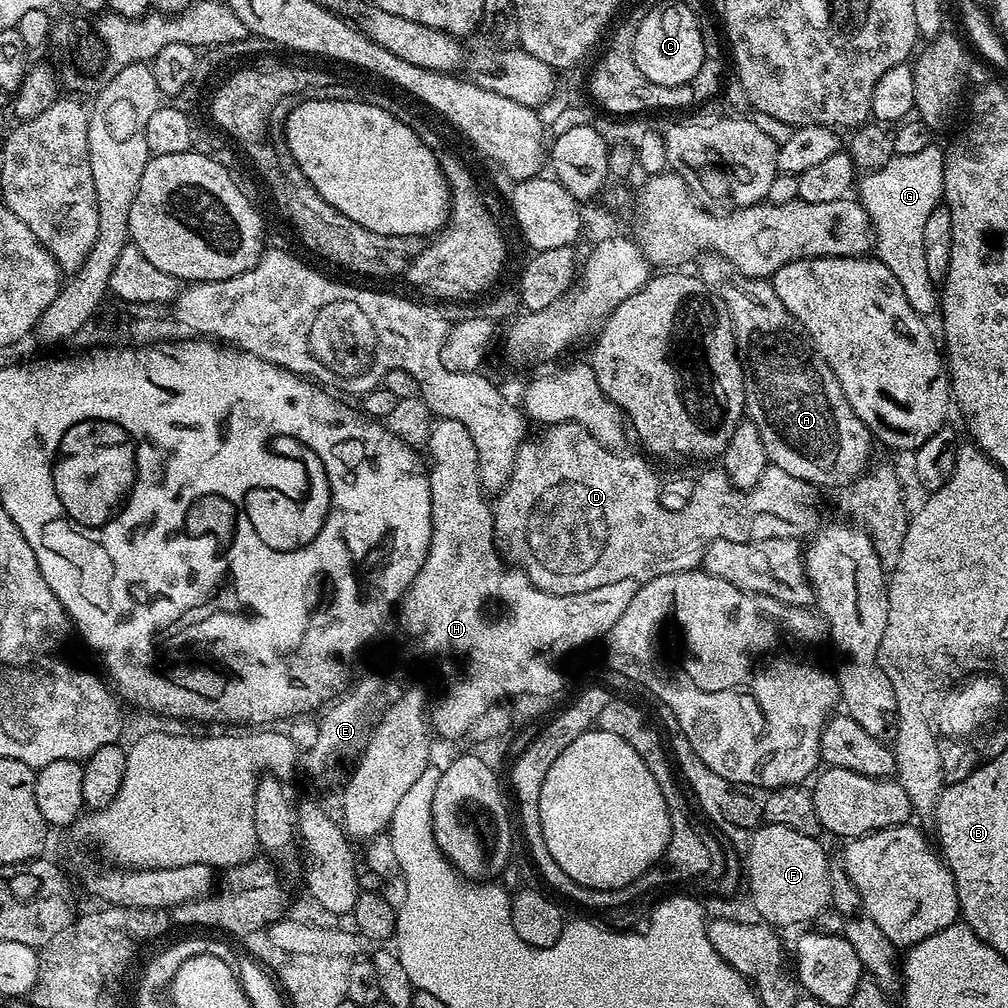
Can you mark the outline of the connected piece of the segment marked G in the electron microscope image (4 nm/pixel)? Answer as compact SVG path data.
M933 142L919 154L895 155L890 162L886 162L886 166L865 171L863 173L864 181L862 181L862 176L858 184L860 205L866 210L868 219L872 222L875 255L892 271L894 278L898 278L902 291L906 293L906 302L910 302L910 306L914 306L916 313L925 318L931 317L931 312L933 315L937 311L938 286L930 278L930 270L926 270L926 250L922 247L922 234L925 233L926 220L942 204L944 154L945 149L939 148L939 143Z

